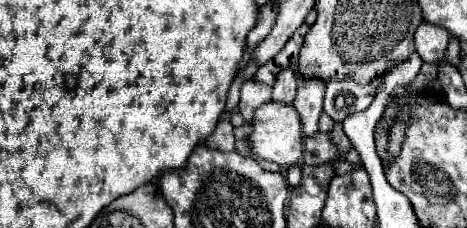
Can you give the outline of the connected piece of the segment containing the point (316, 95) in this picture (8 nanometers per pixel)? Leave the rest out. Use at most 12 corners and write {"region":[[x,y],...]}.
{"region":[[300,79],[292,105],[306,135],[318,131],[324,89],[322,79]]}

